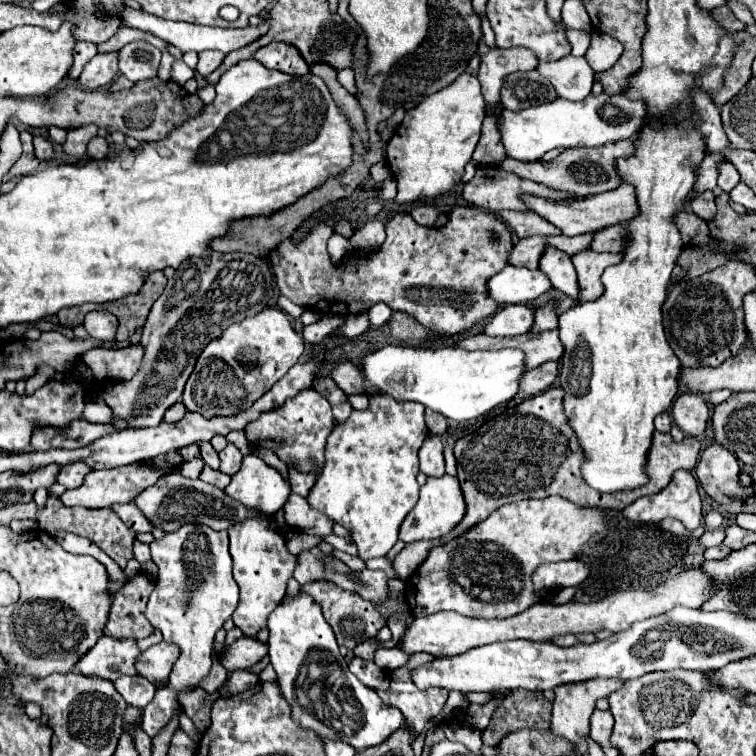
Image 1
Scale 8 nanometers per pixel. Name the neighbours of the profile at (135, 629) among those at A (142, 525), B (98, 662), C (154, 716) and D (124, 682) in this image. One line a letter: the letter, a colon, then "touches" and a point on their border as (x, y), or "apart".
A: apart
B: touches (120, 638)
C: touches (146, 605)
D: apart

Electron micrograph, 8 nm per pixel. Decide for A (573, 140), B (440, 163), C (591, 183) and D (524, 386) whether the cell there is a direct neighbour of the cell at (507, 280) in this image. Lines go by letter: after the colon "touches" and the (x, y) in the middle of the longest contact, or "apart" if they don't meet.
A: apart
B: apart
C: apart
D: apart

